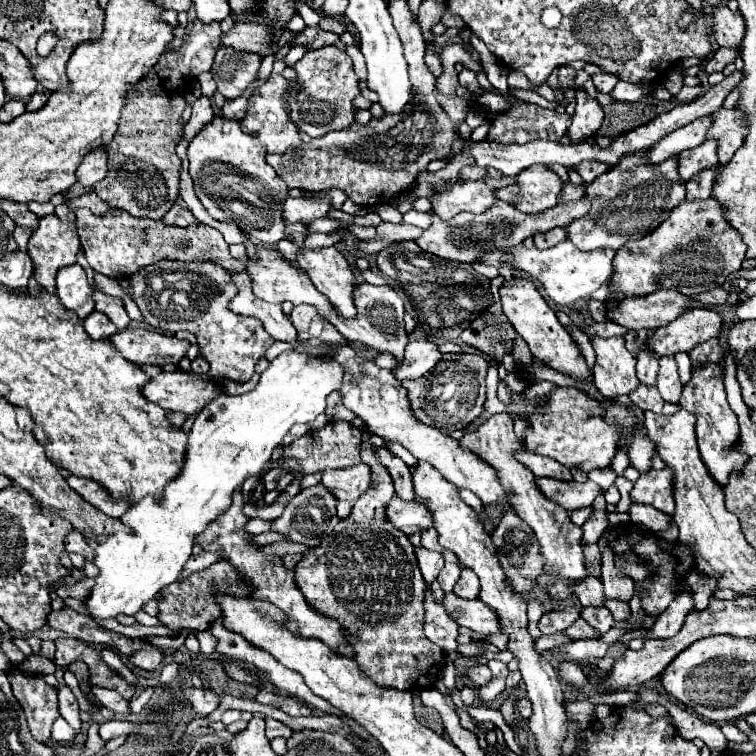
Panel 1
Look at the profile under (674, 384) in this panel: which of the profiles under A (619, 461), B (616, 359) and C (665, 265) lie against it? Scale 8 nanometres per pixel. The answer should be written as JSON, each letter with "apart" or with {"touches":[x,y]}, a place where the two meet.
{"A":"apart","B":"apart","C":"apart"}

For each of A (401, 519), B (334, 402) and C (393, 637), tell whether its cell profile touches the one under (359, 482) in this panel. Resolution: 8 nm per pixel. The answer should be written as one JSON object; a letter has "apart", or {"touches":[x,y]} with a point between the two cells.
{"A":"apart","B":"apart","C":{"touches":[370,480]}}

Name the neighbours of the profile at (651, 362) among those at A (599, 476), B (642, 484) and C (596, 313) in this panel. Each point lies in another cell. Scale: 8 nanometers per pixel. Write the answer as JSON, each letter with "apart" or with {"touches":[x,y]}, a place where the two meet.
{"A":"apart","B":"apart","C":"apart"}

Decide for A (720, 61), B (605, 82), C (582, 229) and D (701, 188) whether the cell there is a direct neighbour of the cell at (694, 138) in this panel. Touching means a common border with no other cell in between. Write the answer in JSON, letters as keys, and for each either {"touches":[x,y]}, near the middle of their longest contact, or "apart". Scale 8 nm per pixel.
{"A":"apart","B":"apart","C":{"touches":[656,163]},"D":"apart"}

